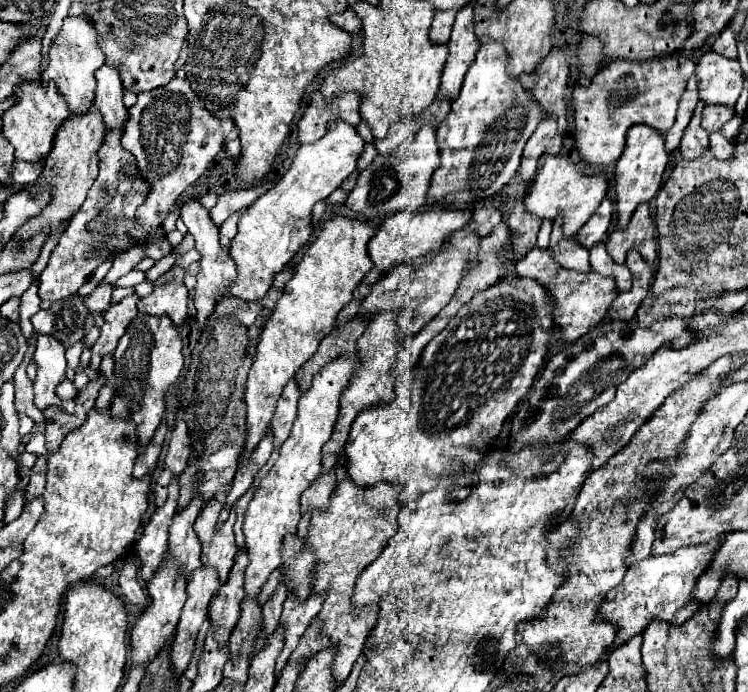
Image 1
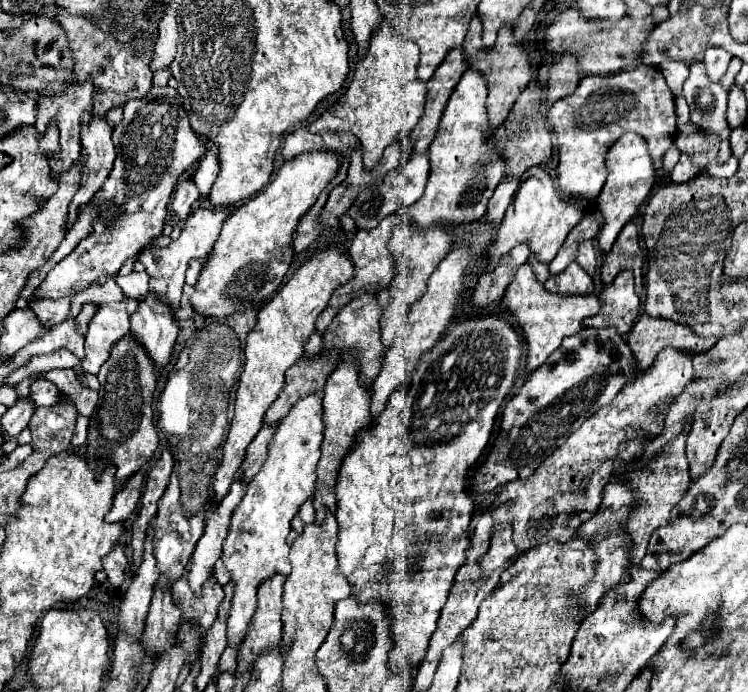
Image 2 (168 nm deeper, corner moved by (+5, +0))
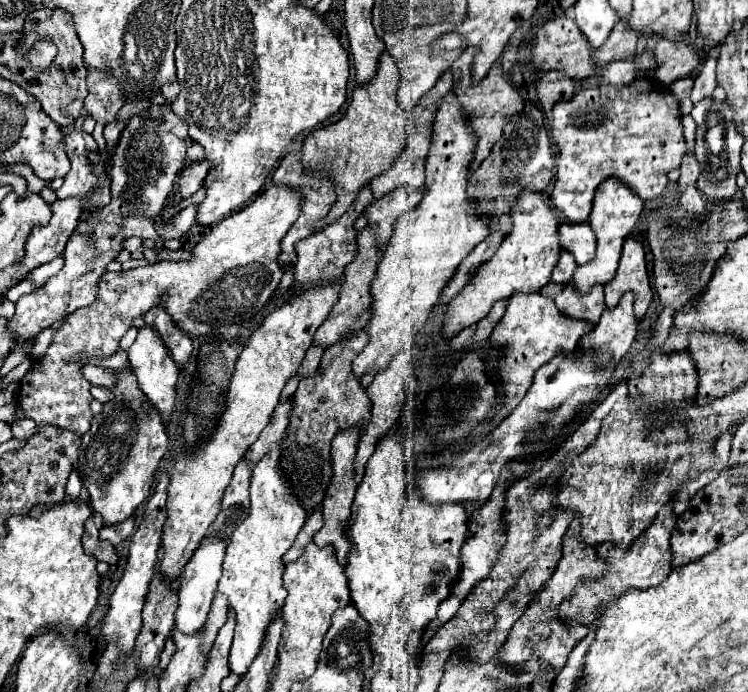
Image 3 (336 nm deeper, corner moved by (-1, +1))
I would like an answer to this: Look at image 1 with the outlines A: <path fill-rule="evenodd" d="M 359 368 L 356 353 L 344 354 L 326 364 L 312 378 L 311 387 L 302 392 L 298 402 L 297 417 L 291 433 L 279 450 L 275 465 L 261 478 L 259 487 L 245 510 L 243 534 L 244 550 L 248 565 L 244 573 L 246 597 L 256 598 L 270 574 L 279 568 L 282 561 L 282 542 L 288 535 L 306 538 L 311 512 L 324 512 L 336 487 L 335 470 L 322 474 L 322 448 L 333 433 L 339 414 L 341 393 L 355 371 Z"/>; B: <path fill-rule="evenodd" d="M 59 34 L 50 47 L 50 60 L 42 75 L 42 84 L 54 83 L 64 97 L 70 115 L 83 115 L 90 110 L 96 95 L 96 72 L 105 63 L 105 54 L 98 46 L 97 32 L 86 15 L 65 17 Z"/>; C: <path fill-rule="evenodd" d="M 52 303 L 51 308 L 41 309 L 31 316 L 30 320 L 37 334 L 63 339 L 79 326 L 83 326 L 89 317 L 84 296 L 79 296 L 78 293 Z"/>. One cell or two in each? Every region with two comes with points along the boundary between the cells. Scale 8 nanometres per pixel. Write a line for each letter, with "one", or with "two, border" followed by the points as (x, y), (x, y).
A: two, border (321, 472), (302, 492), (299, 498), (300, 518), (296, 524), (296, 534)
B: one
C: one

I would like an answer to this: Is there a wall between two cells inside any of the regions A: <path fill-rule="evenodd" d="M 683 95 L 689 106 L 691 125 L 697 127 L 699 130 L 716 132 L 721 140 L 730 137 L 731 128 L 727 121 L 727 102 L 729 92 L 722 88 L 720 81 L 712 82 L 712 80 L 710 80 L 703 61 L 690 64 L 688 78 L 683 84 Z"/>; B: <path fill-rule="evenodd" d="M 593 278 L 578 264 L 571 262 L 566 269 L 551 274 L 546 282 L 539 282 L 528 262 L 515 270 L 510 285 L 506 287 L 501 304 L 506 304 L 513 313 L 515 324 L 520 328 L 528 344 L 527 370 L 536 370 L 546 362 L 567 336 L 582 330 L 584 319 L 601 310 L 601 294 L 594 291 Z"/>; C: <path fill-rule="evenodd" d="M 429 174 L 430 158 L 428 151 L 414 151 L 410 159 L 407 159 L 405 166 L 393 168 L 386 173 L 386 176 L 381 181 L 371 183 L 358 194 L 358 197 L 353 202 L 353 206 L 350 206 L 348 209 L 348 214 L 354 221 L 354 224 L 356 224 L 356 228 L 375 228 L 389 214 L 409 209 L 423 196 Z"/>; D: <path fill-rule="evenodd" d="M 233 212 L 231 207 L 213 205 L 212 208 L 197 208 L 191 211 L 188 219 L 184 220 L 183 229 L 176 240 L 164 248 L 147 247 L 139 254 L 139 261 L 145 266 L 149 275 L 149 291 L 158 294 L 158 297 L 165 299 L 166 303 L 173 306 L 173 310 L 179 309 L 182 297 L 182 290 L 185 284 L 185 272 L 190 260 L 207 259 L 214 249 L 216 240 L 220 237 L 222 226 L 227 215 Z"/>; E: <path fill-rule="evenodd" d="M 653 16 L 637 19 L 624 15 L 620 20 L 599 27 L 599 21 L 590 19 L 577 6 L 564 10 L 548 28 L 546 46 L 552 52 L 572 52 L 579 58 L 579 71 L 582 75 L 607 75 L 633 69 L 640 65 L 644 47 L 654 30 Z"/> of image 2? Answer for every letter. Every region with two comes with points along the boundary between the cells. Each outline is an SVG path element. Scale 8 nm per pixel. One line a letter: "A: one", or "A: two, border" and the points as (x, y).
A: one
B: two, border (543, 283), (548, 290), (562, 293), (587, 293), (593, 291)
C: one
D: one
E: one

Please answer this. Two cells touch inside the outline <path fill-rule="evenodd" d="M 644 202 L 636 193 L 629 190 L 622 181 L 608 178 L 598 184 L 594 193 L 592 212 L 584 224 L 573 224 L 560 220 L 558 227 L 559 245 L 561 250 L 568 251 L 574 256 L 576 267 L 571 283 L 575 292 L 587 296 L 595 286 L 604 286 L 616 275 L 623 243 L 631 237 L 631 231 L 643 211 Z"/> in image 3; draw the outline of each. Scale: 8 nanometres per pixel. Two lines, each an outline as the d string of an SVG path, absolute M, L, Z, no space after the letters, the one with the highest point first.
M608 178L598 184L594 193L592 212L587 221L596 236L597 249L592 261L576 267L571 280L575 292L580 293L580 296L587 296L595 286L604 286L612 281L616 275L623 243L632 236L631 231L643 211L644 204L622 181Z
M560 220L558 234L561 250L570 252L576 264L586 265L592 261L597 249L597 240L588 222L573 224Z

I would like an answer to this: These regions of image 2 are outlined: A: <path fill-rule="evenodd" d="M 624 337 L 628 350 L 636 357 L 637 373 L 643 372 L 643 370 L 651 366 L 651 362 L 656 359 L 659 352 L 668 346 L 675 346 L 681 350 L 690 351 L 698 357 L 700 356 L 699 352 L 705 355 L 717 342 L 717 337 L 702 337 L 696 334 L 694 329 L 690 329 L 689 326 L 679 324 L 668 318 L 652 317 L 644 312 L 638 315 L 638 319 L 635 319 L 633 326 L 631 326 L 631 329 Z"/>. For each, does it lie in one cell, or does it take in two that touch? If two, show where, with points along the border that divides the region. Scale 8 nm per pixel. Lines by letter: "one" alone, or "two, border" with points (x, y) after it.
A: one

